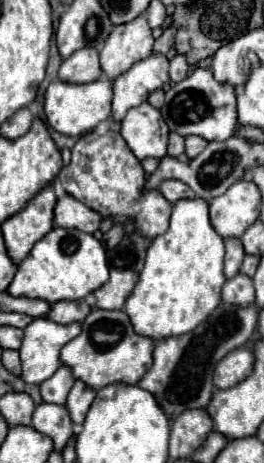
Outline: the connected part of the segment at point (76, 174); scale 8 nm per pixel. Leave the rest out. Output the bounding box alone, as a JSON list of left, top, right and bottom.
[58,131,172,239]

